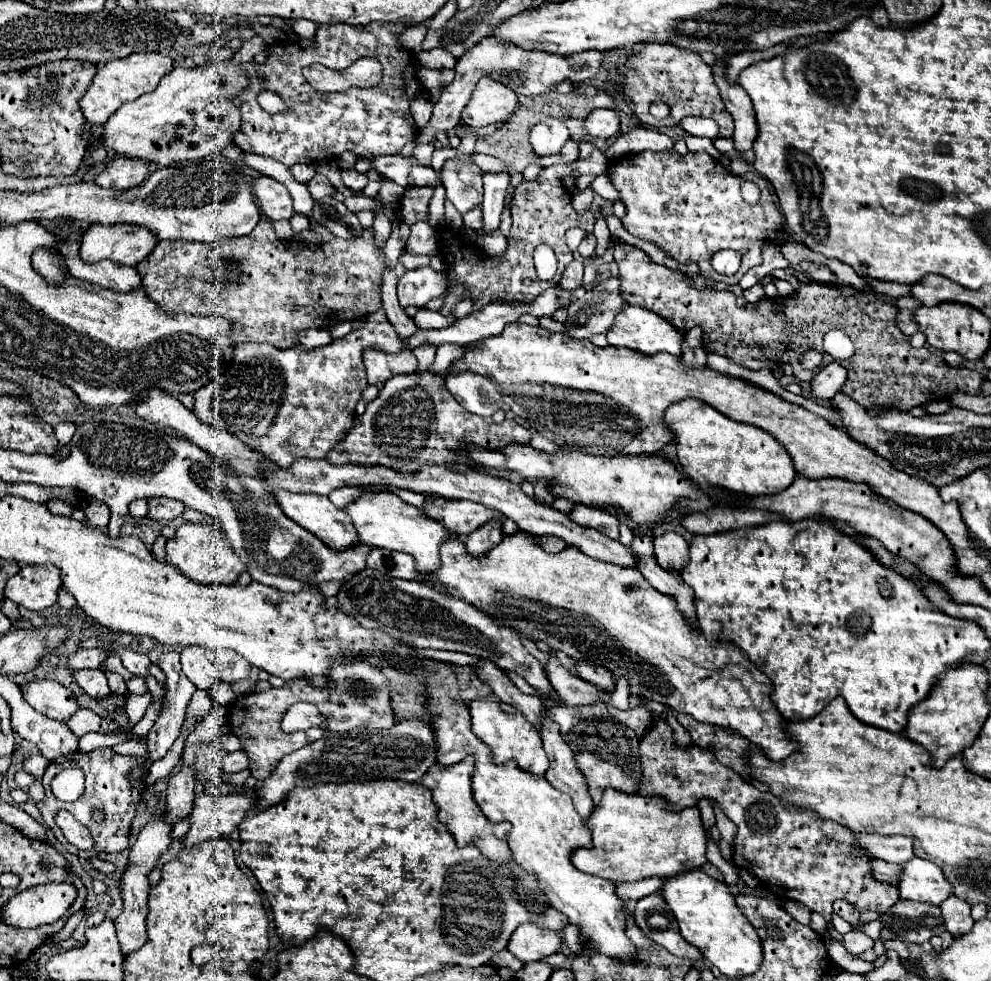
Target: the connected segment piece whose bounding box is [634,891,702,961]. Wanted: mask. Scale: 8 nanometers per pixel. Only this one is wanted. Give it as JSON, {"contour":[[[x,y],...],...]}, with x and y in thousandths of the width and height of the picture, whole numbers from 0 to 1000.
{"contour":[[[666,908],[642,918],[640,937],[642,937],[642,943],[652,951],[654,957],[668,963],[678,973],[694,976],[698,980],[708,978],[706,969],[702,969],[702,965],[698,965],[696,961],[692,961],[688,957],[682,935],[678,933],[678,929]]]}

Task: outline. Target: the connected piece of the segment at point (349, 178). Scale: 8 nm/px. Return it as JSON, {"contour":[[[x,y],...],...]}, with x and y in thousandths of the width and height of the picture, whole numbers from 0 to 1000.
{"contour":[[[353,172],[353,174],[345,174],[345,182],[349,187],[349,191],[353,191],[355,195],[363,195],[369,187],[371,187],[371,180],[361,176],[359,172]]]}

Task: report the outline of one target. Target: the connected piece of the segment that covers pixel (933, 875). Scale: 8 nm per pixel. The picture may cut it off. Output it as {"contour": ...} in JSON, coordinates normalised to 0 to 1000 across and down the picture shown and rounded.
{"contour":[[[920,874],[910,882],[908,898],[904,904],[908,916],[936,918],[942,923],[949,923],[955,914],[961,912],[961,904],[957,904],[957,898],[953,896],[949,884],[926,874]]]}

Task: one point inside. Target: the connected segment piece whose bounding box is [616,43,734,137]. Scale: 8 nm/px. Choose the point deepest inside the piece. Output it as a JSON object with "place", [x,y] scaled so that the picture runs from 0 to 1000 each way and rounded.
{"place":[687,81]}

